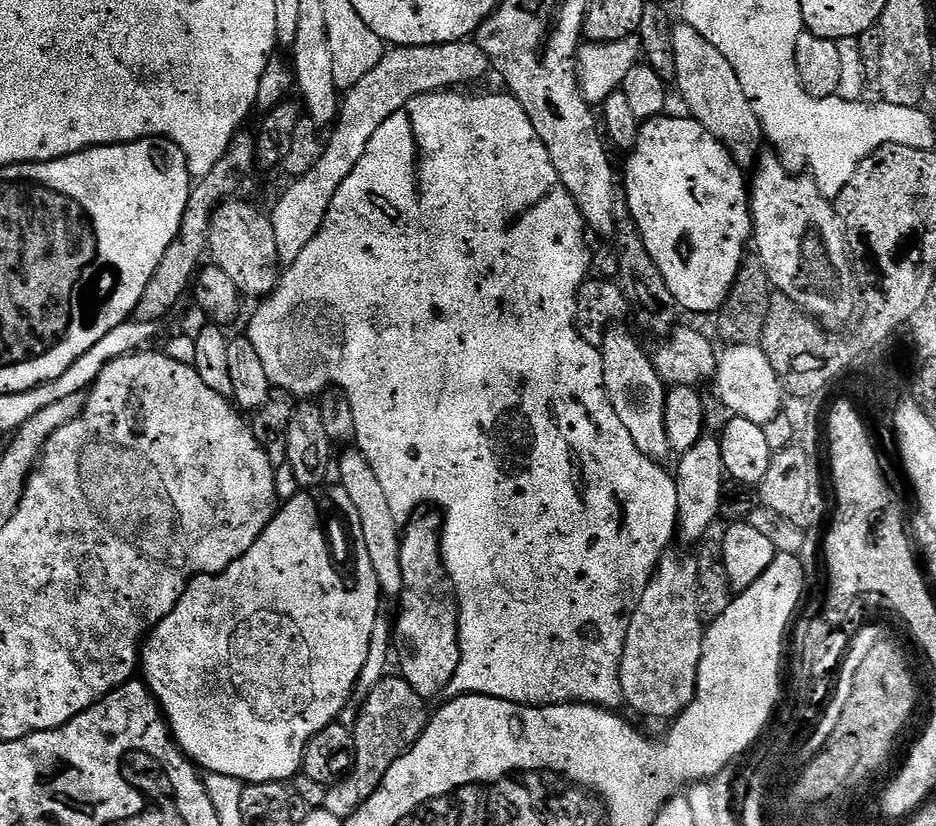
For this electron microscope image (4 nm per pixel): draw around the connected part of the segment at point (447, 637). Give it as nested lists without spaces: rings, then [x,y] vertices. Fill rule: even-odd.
[[[421,510],[412,513],[410,519],[403,525],[402,535],[400,538],[400,552],[401,552],[401,568],[402,568],[402,582],[404,588],[398,599],[400,605],[400,617],[396,620],[396,648],[400,651],[400,668],[398,668],[399,675],[404,677],[404,681],[417,692],[421,698],[426,701],[431,701],[432,696],[436,696],[439,692],[448,692],[454,674],[458,670],[458,658],[460,657],[460,606],[456,602],[456,591],[452,588],[452,580],[448,577],[447,570],[444,569],[444,559],[440,556],[440,534],[442,531],[442,516],[436,510]]]

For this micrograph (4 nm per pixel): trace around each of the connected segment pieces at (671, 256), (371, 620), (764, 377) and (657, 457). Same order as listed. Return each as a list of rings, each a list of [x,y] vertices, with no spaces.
[[[663,114],[655,119],[643,121],[636,144],[632,147],[631,152],[627,153],[626,160],[628,160],[628,165],[625,166],[624,172],[622,168],[622,196],[627,203],[629,216],[642,234],[642,242],[646,242],[646,250],[650,250],[650,258],[654,258],[654,266],[658,266],[658,270],[662,270],[662,278],[666,278],[666,286],[670,290],[670,294],[676,299],[677,305],[681,309],[684,307],[688,312],[715,313],[727,298],[728,291],[732,289],[734,278],[738,274],[740,265],[746,259],[750,241],[753,239],[750,188],[746,183],[746,176],[744,180],[745,169],[736,163],[728,149],[718,142],[718,138],[714,138],[714,134],[710,134],[710,130],[706,130],[699,122],[684,114],[681,116]]]
[[[297,494],[283,501],[282,507],[273,515],[266,530],[262,530],[254,546],[250,546],[250,550],[246,550],[246,554],[242,554],[242,558],[238,558],[226,570],[222,570],[217,576],[193,576],[188,582],[188,587],[178,598],[174,610],[170,610],[170,614],[166,614],[162,622],[155,624],[143,641],[138,657],[142,679],[152,691],[156,701],[160,703],[160,710],[164,714],[164,719],[168,721],[172,739],[180,745],[185,756],[205,773],[229,776],[245,785],[291,781],[303,769],[306,746],[327,724],[333,723],[339,717],[336,715],[343,710],[348,695],[355,693],[357,689],[366,658],[372,655],[372,638],[378,622],[382,595],[362,536],[362,522],[354,518],[349,519],[353,572],[346,582],[336,573],[336,568],[332,565],[332,556],[328,553],[328,540],[320,529],[320,512],[316,509],[316,500],[312,496],[315,495]]]
[[[733,344],[719,353],[716,362],[714,385],[720,400],[729,408],[732,416],[741,416],[750,422],[763,425],[770,418],[781,415],[780,403],[786,400],[786,393],[779,378],[774,374],[774,366],[766,358],[759,344]]]
[[[620,326],[613,327],[604,333],[599,349],[604,389],[610,398],[610,406],[614,406],[614,414],[618,414],[622,426],[626,426],[630,438],[634,438],[634,446],[638,446],[642,454],[655,462],[664,462],[662,460],[670,456],[672,452],[664,429],[666,385],[656,373],[651,355],[647,351],[644,353],[639,342],[630,333],[623,332]]]

